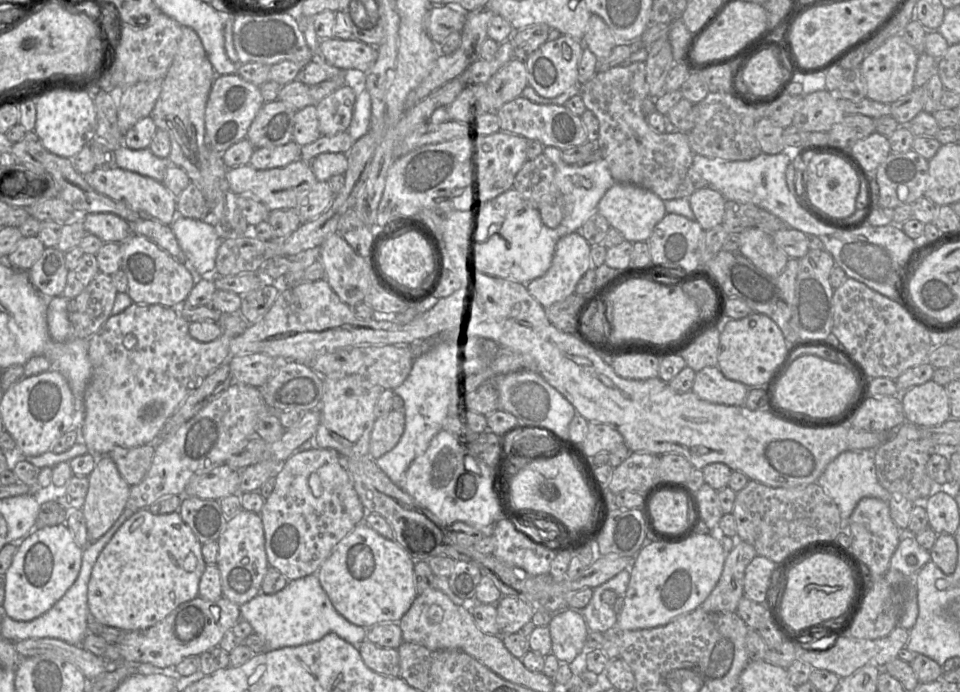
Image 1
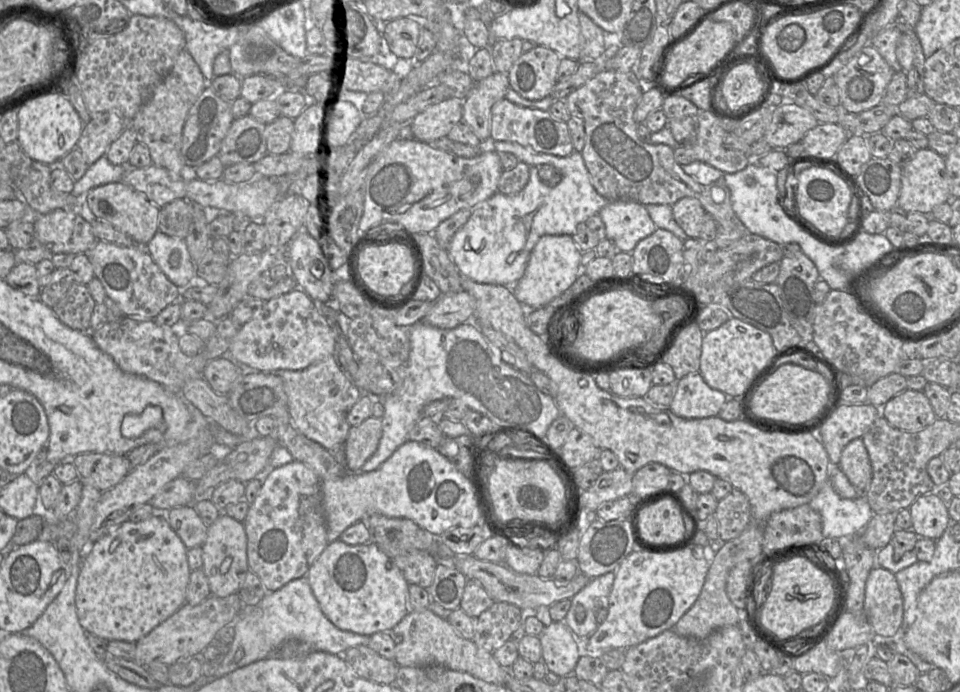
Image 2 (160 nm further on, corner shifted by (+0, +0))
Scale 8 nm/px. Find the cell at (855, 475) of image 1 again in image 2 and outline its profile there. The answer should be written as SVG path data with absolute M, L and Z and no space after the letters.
M829 478L809 505L822 517L825 538L845 540L857 536L874 516L866 495L842 498L834 491Z

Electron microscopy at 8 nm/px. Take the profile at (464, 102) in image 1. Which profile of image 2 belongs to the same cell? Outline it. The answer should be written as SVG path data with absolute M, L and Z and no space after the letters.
M451 97L428 106L408 123L408 134L425 143L447 136L462 121L463 102Z

